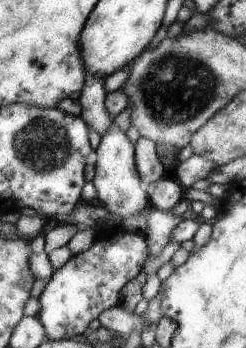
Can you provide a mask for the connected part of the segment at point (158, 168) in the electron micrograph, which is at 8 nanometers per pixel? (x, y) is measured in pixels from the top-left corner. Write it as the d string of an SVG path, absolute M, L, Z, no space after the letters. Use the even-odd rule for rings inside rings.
M140 137L135 148L135 160L138 165L139 176L142 176L148 184L153 184L158 178L168 174L158 153L156 142Z

